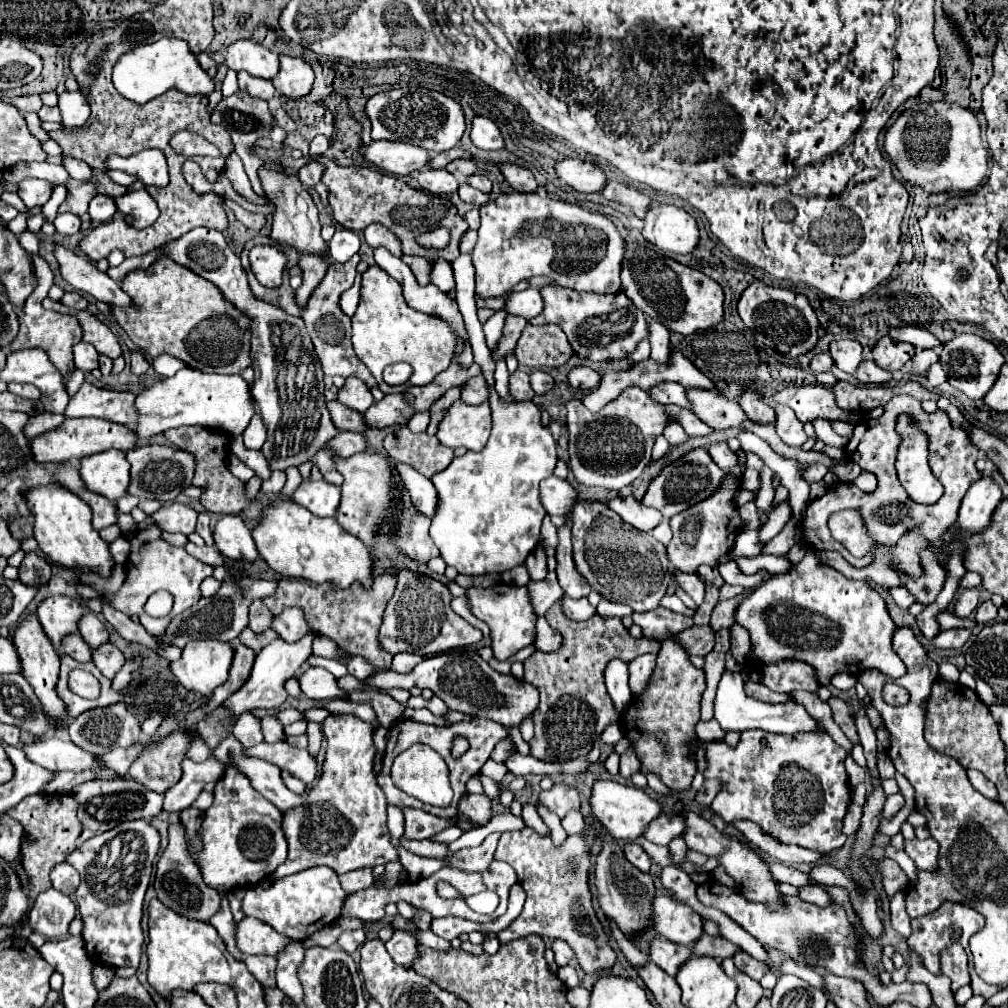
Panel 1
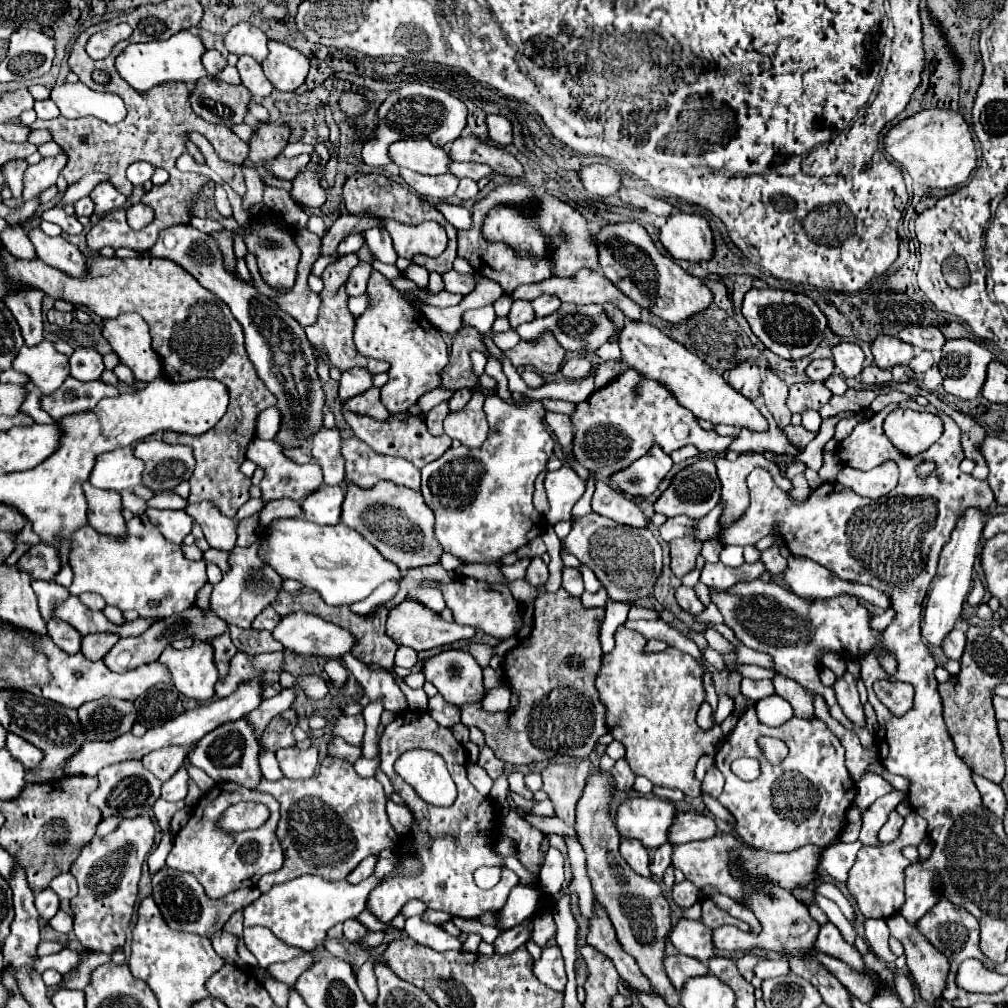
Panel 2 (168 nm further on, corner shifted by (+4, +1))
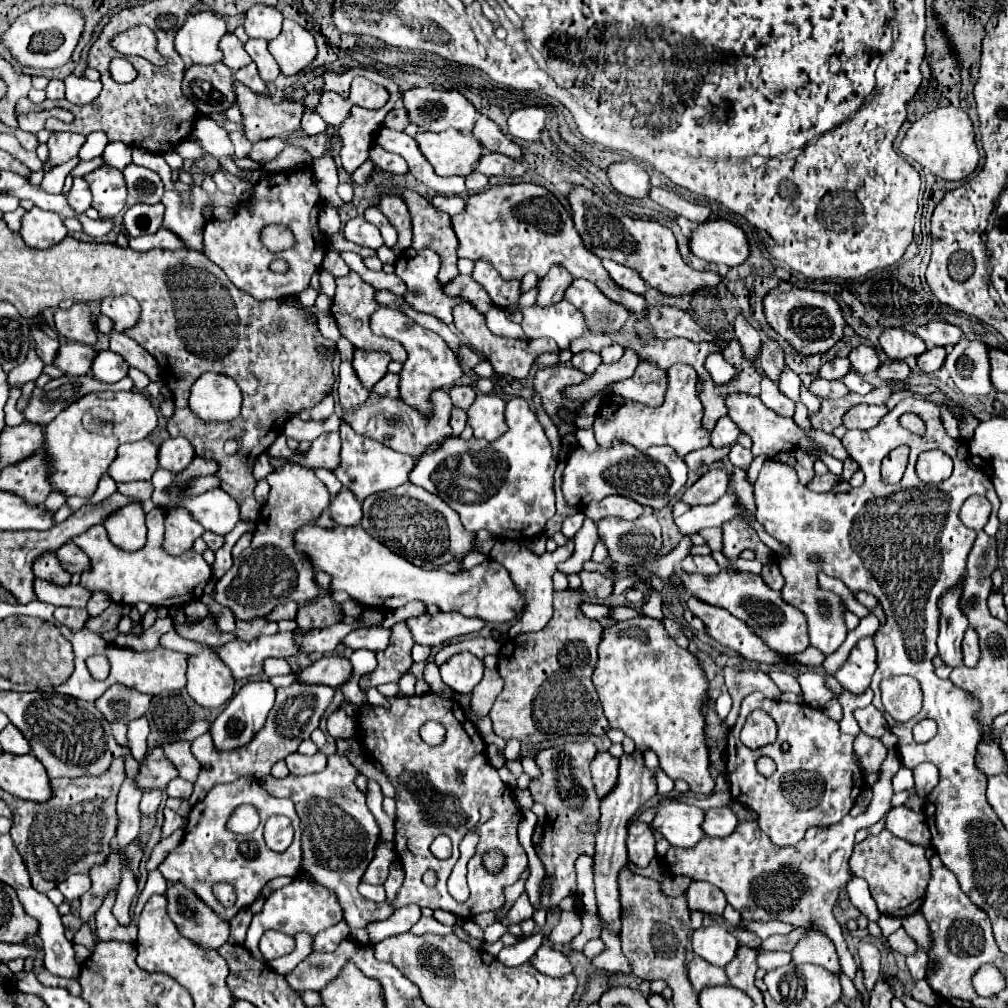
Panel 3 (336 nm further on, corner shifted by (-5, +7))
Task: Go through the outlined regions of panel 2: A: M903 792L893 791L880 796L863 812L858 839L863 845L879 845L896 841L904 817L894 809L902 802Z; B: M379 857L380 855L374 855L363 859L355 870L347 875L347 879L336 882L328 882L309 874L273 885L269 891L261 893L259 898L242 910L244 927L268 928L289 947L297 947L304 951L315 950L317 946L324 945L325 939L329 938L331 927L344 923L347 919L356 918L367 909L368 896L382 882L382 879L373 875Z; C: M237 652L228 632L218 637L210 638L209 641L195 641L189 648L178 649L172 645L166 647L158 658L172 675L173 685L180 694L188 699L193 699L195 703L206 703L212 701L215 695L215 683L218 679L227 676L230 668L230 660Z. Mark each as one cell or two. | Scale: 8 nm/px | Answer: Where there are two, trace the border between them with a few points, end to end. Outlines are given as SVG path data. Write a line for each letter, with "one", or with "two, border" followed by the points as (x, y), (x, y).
A: two, border (893, 808), (877, 832), (877, 838), (880, 842)
B: two, border (372, 875), (358, 883), (346, 881)
C: two, border (208, 641), (207, 643), (213, 651), (214, 665), (220, 678)

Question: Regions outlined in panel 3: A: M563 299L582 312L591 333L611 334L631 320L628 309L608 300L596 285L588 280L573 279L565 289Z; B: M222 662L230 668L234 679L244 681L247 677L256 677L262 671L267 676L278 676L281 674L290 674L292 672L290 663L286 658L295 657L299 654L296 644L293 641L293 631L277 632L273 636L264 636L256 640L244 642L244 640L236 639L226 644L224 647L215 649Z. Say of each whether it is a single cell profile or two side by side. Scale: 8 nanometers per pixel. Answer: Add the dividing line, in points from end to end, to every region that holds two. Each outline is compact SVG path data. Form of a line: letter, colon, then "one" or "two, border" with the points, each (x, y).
A: one
B: two, border (285, 659), (280, 656), (268, 657), (263, 662), (263, 670)

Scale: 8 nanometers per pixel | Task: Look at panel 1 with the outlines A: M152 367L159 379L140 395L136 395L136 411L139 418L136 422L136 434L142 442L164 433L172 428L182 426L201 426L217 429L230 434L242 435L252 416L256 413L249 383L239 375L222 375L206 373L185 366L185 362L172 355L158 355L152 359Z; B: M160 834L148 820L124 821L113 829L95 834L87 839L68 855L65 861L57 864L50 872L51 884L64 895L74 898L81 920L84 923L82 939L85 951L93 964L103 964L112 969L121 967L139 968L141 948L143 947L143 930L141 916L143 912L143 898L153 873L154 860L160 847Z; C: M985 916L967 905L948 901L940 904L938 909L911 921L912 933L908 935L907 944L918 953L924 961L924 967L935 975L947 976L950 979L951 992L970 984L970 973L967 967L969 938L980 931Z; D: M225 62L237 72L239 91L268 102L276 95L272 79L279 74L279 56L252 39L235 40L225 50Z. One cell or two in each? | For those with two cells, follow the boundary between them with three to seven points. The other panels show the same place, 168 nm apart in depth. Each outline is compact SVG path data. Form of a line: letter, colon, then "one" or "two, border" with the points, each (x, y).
A: two, border (184, 366), (172, 376), (159, 377)
B: two, border (66, 859), (79, 875), (79, 884), (74, 890), (73, 896)
C: two, border (965, 950), (956, 942), (947, 946), (939, 954), (939, 970), (941, 972)
D: two, border (237, 72), (244, 70), (248, 74), (267, 78), (271, 81)

